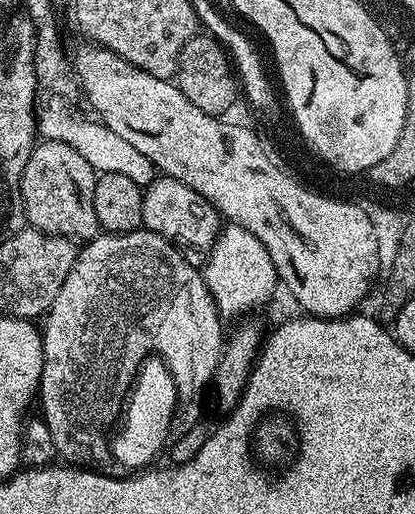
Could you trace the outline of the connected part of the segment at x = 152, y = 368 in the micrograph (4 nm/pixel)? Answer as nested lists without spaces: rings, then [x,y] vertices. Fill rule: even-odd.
[[[158,356],[147,358],[128,395],[119,426],[121,430],[112,437],[109,448],[112,459],[115,458],[128,470],[141,470],[152,465],[163,444],[168,443],[178,404],[175,381],[163,359]]]

